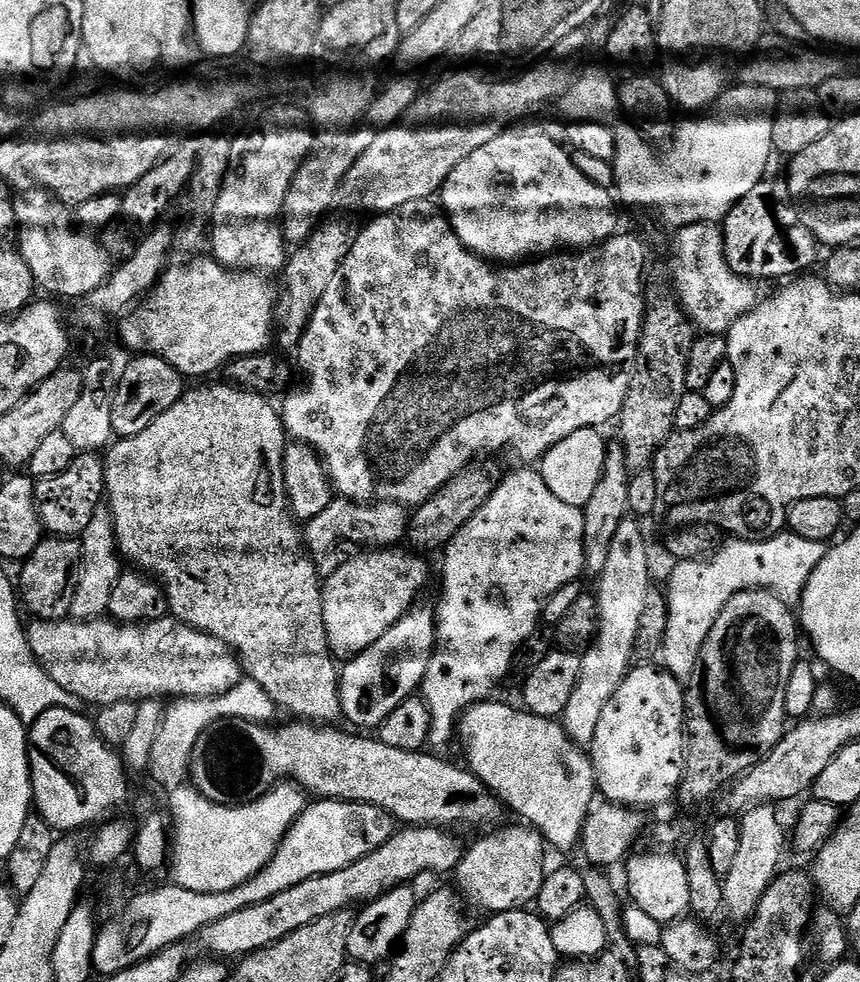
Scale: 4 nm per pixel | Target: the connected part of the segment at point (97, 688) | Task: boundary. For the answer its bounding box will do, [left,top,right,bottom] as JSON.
[27,618,242,706]

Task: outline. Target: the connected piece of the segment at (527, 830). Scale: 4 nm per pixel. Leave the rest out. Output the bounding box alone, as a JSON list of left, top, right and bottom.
[454,826,546,914]

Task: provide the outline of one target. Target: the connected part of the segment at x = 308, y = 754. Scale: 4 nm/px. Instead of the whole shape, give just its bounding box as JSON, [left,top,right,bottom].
[187,720,502,830]

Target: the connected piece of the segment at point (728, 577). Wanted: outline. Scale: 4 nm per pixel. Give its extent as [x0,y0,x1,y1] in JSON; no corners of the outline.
[662,530,826,682]

